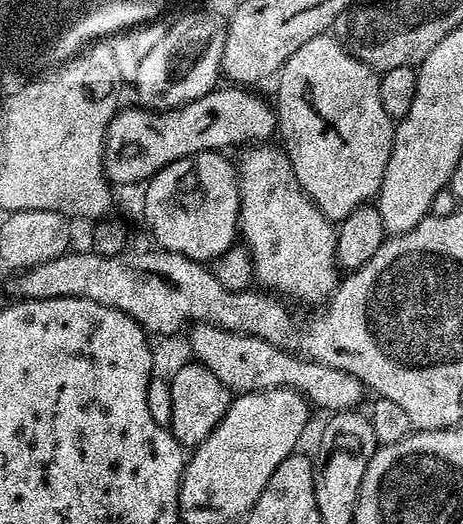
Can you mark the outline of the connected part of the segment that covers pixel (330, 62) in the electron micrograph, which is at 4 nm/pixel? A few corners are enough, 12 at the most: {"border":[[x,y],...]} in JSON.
{"border":[[328,33],[276,75],[276,133],[340,224],[372,203],[394,119]]}

